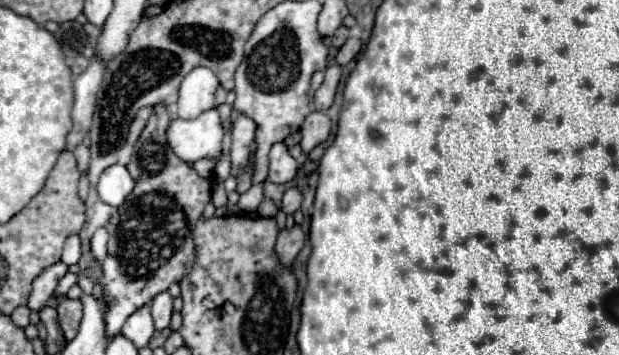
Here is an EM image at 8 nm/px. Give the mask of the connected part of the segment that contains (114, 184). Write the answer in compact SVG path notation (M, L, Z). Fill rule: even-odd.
M124 165L108 167L100 175L96 185L98 197L112 207L120 207L124 199L132 193L132 189L134 189L134 179L128 175L128 169Z

